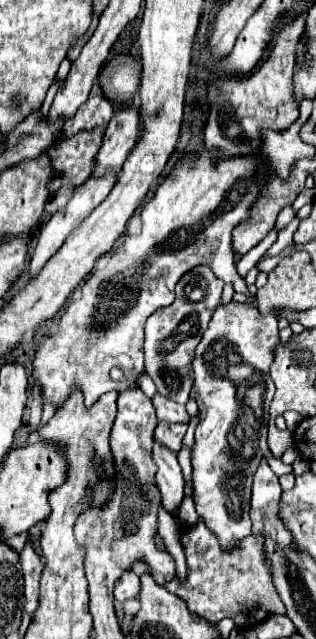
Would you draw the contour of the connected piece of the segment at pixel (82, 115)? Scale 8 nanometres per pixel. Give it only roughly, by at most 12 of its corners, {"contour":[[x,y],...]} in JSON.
{"contour":[[94,83],[88,101],[62,127],[70,139],[94,127],[106,129],[114,115],[108,101]]}

